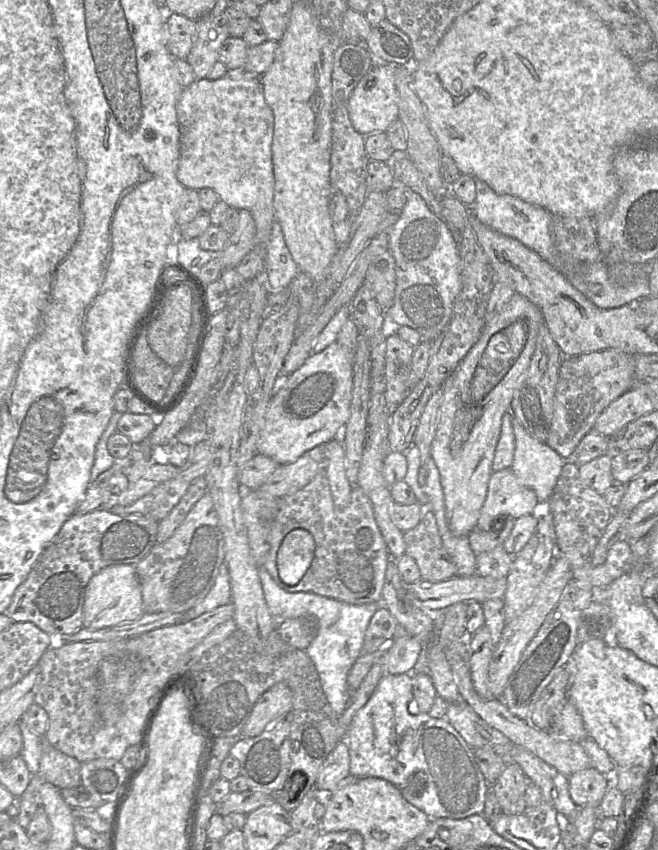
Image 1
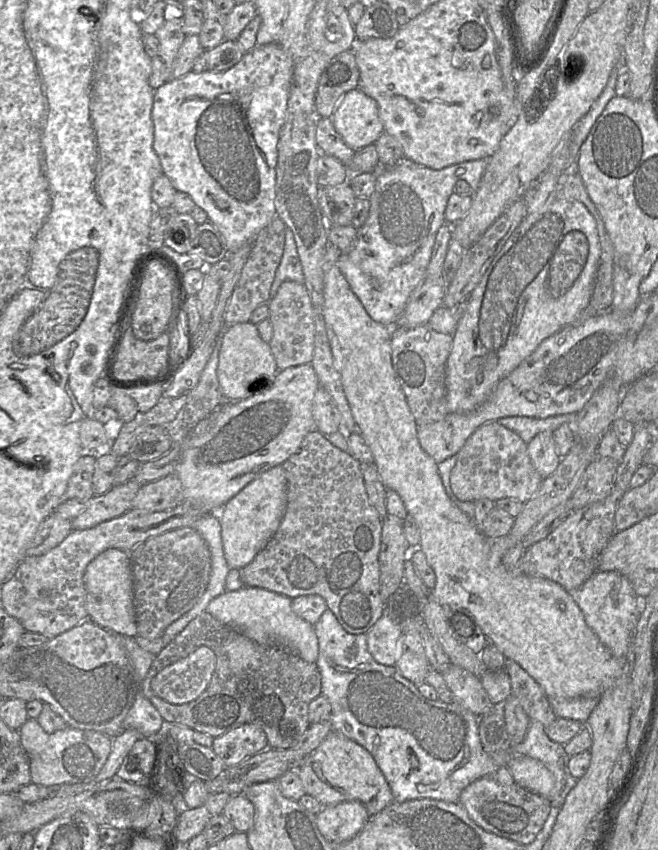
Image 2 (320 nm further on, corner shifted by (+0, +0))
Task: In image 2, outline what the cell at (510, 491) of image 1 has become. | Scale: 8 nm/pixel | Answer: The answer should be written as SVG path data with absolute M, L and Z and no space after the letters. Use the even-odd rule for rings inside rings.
M545 431L537 434L527 447L531 462L543 479L549 477L561 461L561 456L556 451L552 432Z

